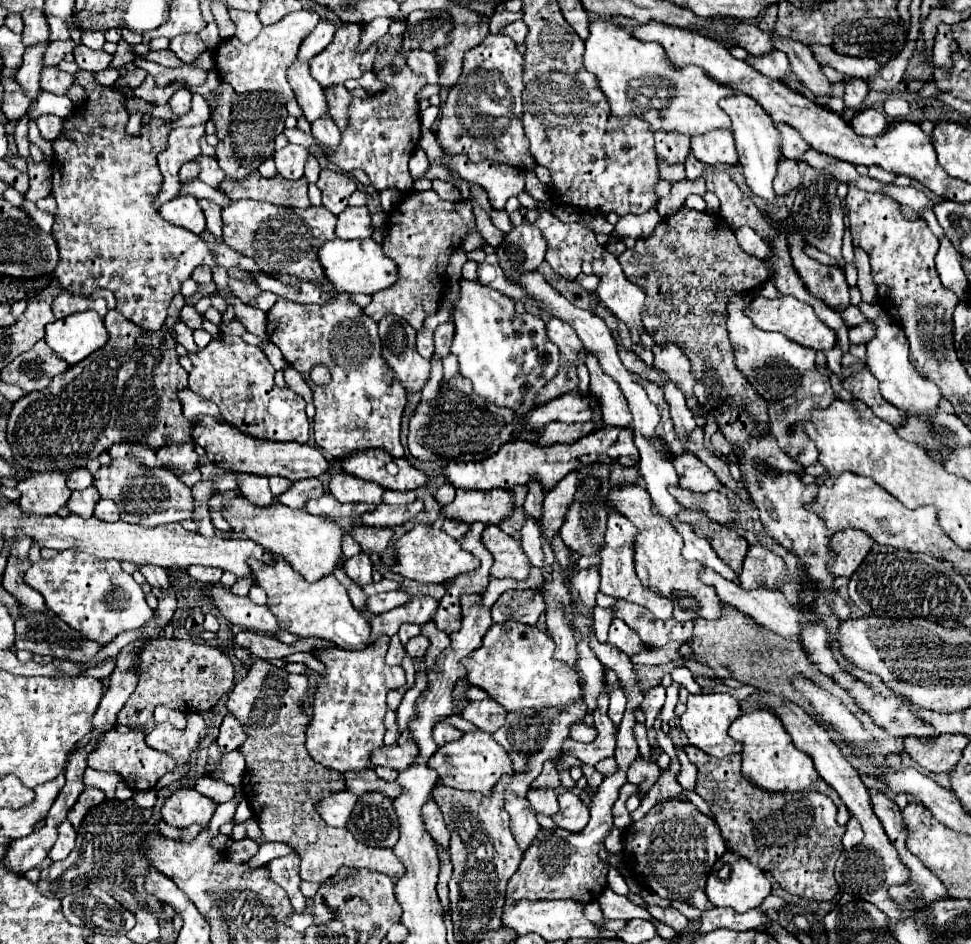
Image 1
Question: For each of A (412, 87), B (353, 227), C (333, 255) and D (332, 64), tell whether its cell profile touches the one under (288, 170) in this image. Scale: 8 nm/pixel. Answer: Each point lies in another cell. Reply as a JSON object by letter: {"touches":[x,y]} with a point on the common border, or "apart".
{"A":{"touches":[300,145]},"B":"apart","C":"apart","D":"apart"}

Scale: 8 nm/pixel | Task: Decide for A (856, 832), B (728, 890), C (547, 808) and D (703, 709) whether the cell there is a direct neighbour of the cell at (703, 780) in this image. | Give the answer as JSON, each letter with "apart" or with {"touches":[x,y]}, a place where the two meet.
{"A":{"touches":[842,837]},"B":{"touches":[751,863]},"C":"apart","D":{"touches":[708,753]}}

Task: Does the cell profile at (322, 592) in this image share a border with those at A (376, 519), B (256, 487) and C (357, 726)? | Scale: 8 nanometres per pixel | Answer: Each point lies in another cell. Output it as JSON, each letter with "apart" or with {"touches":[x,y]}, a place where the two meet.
{"A":"apart","B":"apart","C":{"touches":[352,649]}}

